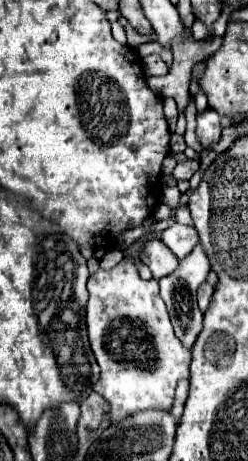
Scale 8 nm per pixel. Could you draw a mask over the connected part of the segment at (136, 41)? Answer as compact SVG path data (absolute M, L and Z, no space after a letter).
M130 24L125 26L127 35L127 44L131 47L137 47L144 43L155 42L157 40L156 34L153 32L151 36L140 35Z

